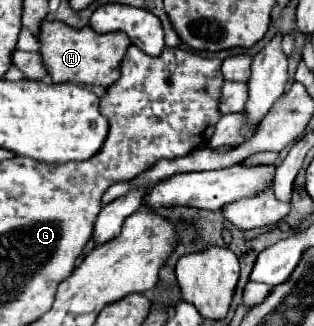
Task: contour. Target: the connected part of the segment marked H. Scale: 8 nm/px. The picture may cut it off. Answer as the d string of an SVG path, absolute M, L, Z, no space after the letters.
M42 20L40 32L38 32L38 44L40 44L44 66L52 82L74 82L74 84L86 84L86 86L98 84L108 88L120 78L118 66L120 66L122 54L130 46L130 40L122 32L98 34L90 26L76 30L60 20Z

